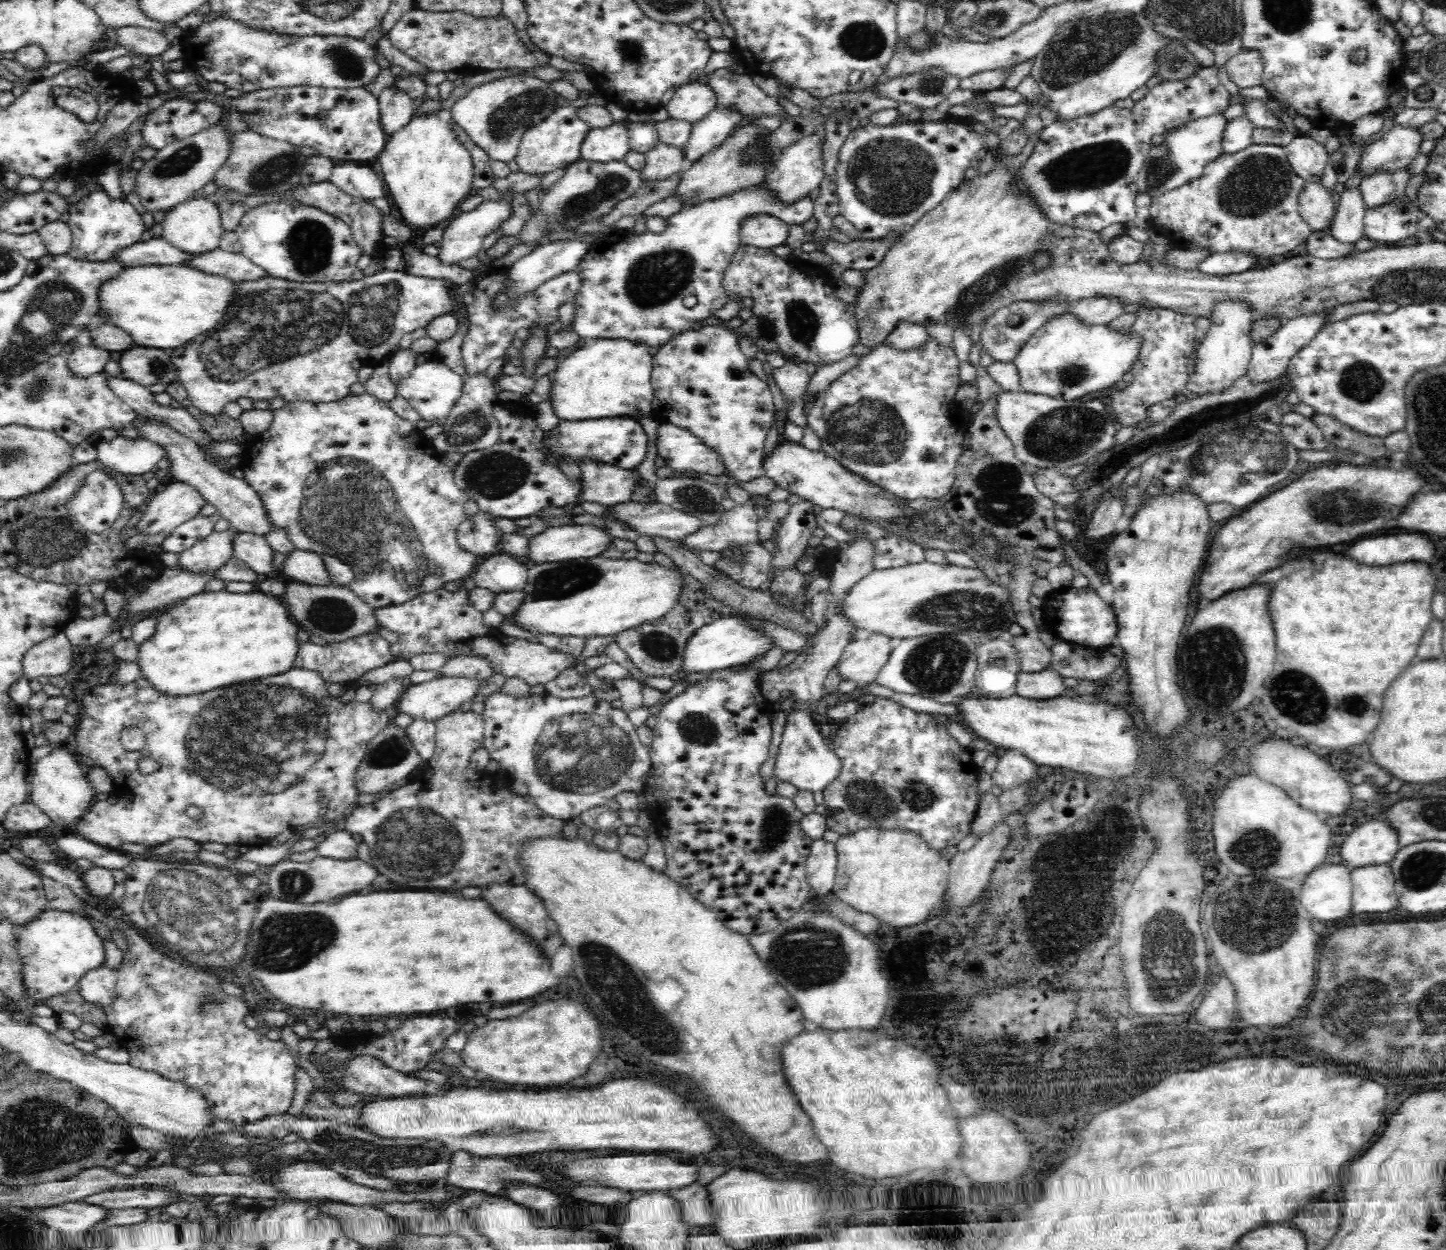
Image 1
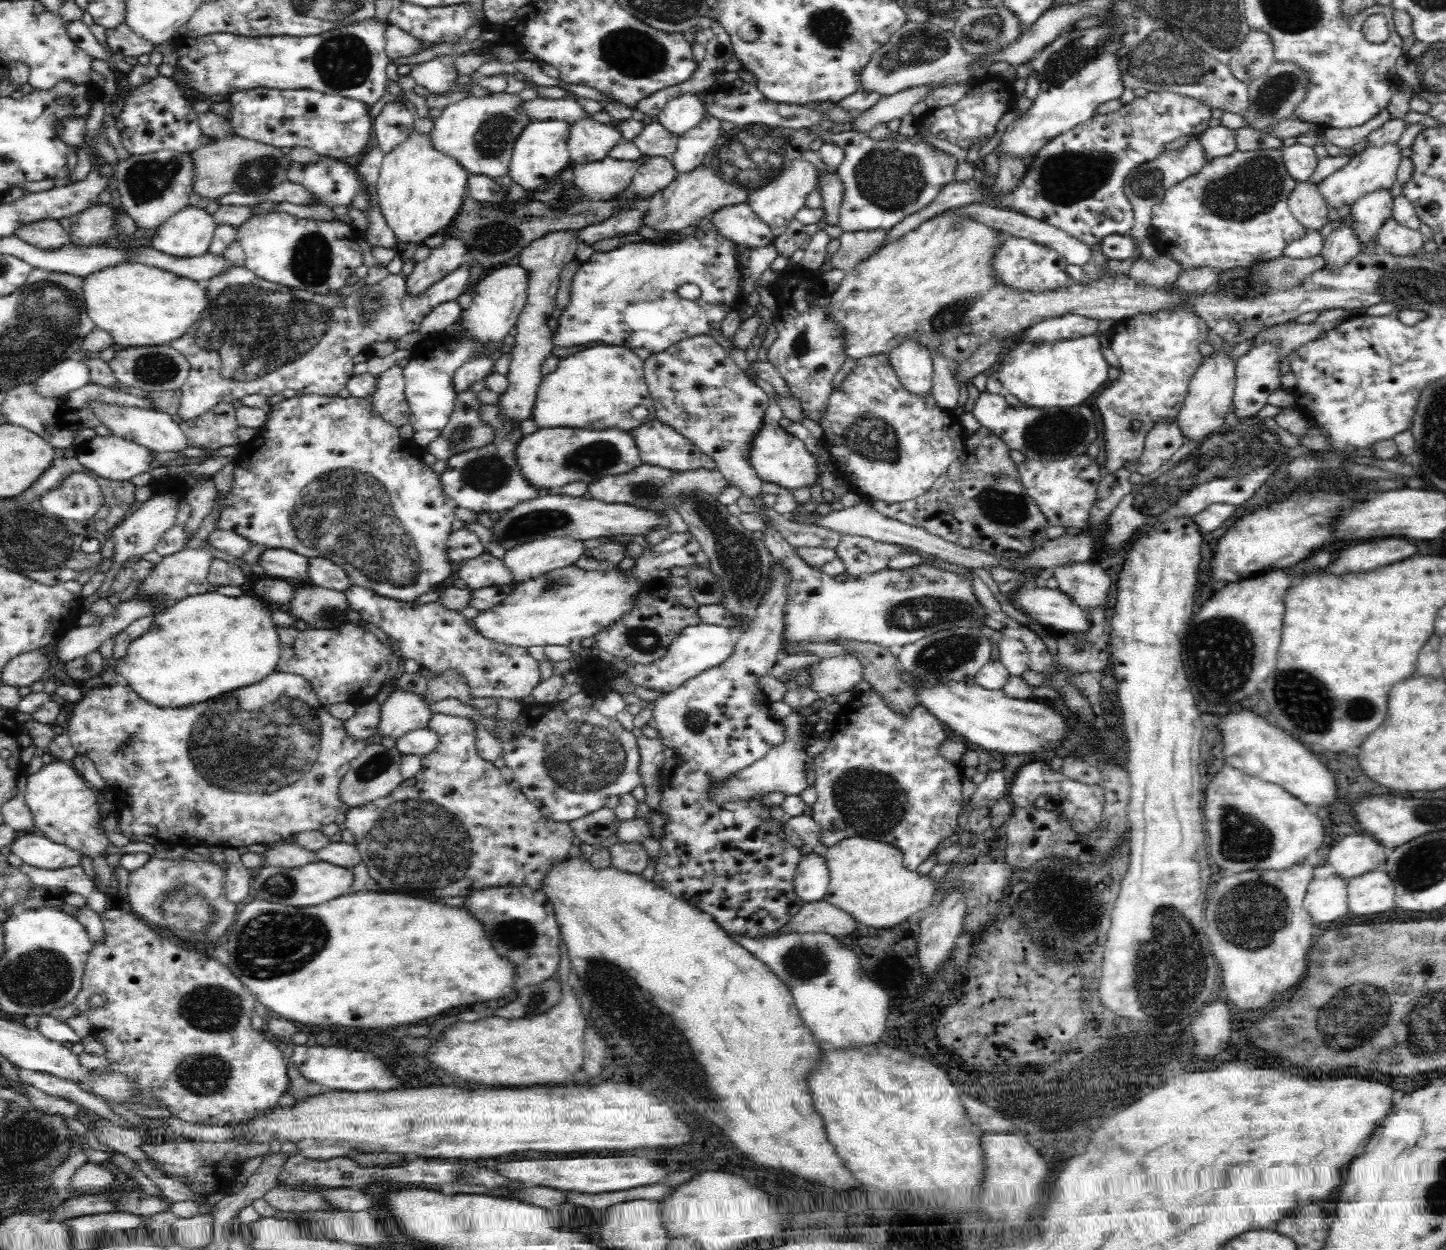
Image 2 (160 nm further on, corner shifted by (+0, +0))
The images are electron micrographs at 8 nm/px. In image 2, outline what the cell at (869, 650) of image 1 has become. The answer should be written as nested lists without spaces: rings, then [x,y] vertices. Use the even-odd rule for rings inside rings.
[[[837,655],[822,659],[811,672],[810,690],[816,691],[819,698],[836,696],[846,690],[852,690],[854,684],[863,680],[863,666],[855,655]]]

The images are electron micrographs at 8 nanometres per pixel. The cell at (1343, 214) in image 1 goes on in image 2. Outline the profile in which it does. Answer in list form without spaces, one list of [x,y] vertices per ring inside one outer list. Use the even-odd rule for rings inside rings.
[[[1348,225],[1340,230],[1334,230],[1328,238],[1322,244],[1322,250],[1320,250],[1320,258],[1324,259],[1324,266],[1326,268],[1338,268],[1343,267],[1346,263],[1349,263],[1356,255],[1358,255],[1358,240],[1354,235],[1354,232]]]

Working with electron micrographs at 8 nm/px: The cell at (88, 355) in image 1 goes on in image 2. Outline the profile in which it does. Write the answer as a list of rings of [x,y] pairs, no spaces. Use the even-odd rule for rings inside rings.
[[[75,357],[49,368],[40,378],[37,378],[34,385],[38,387],[38,393],[42,396],[63,397],[72,390],[86,386],[89,380],[91,378],[88,367]]]

